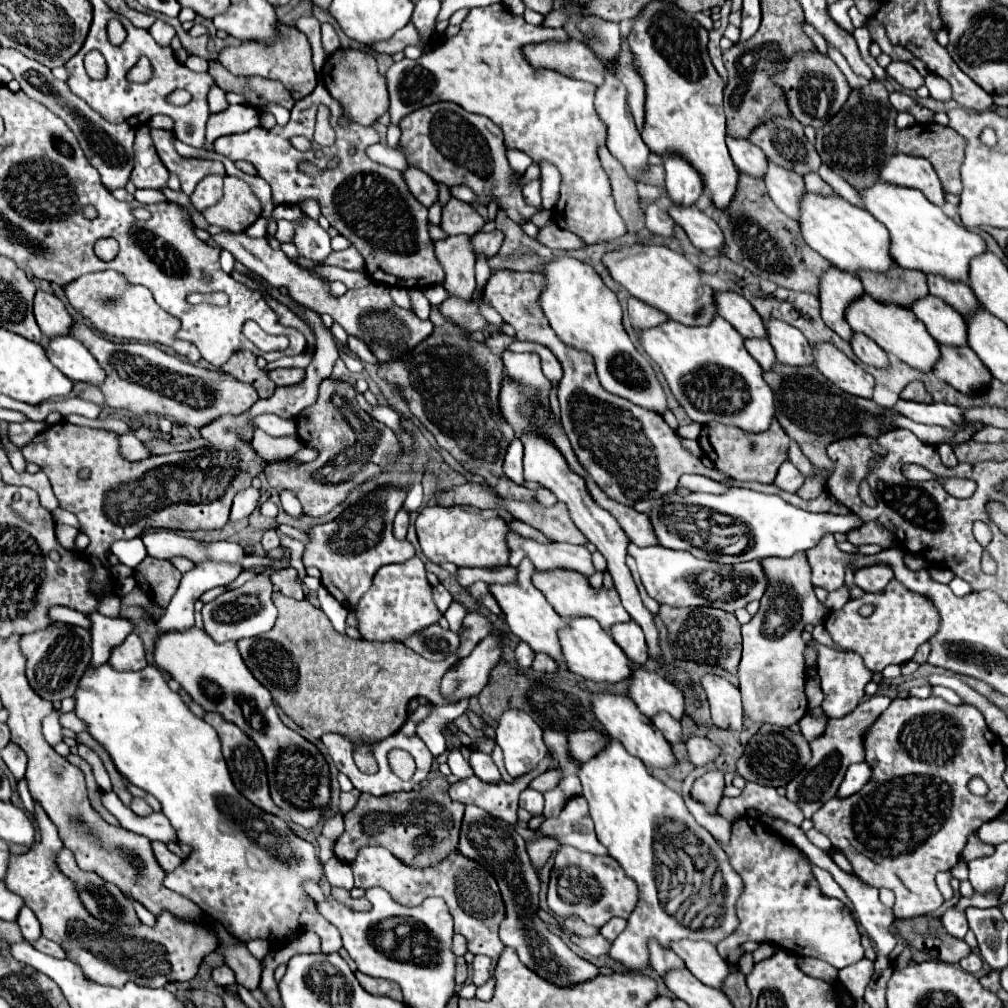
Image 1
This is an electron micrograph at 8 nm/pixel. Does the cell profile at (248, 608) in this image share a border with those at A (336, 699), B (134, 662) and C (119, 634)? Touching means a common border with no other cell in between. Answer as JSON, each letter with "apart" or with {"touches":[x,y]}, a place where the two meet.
{"A":{"touches":[273,624]},"B":"apart","C":"apart"}

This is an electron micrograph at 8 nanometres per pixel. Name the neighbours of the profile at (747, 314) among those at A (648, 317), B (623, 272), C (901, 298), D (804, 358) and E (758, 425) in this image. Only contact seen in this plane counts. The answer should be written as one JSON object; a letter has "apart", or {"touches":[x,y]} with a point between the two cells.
{"A":"apart","B":{"touches":[714,303]},"C":"apart","D":{"touches":[765,328]},"E":{"touches":[731,325]}}

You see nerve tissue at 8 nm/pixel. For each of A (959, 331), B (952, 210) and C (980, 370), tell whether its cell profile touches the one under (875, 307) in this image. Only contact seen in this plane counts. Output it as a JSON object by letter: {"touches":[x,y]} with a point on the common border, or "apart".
{"A":{"touches":[923,325]},"B":"apart","C":{"touches":[939,358]}}

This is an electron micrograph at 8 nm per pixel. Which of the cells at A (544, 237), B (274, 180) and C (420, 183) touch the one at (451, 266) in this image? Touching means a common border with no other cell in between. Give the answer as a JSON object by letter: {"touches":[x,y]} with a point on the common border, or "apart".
{"A":"apart","B":{"touches":[438,262]},"C":"apart"}

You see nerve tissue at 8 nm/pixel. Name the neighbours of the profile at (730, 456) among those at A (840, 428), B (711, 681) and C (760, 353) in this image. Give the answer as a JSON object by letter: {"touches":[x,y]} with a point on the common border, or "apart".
{"A":{"touches":[783,429]},"B":"apart","C":"apart"}

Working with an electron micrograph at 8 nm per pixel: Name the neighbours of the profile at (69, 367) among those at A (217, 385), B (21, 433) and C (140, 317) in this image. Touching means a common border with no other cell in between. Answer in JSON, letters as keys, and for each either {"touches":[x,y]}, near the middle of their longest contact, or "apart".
{"A":{"touches":[91,355]},"B":"apart","C":"apart"}

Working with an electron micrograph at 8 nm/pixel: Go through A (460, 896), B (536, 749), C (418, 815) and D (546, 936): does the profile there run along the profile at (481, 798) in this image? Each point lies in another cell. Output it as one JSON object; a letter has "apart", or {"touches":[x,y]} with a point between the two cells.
{"A":"apart","B":{"touches":[533,770]},"C":{"touches":[453,798]},"D":{"touches":[489,813]}}

